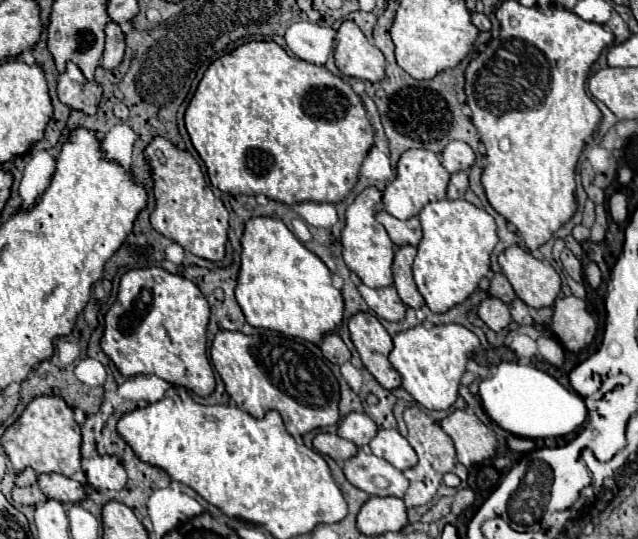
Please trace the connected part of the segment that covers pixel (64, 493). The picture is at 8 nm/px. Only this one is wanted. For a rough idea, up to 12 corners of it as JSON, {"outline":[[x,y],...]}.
{"outline":[[40,474],[44,496],[78,504],[86,500],[82,484],[62,474]]}

